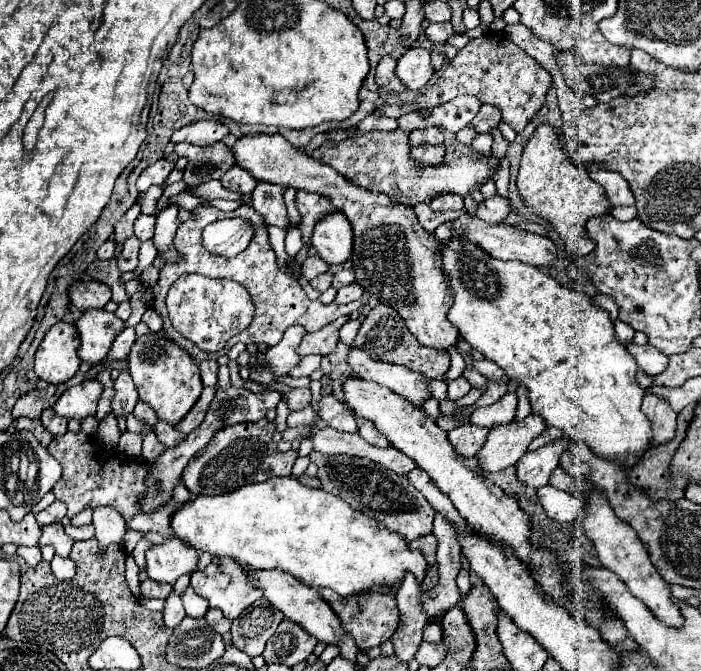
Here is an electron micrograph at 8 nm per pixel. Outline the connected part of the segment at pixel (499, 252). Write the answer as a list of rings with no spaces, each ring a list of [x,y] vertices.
[[[468,214],[454,220],[452,236],[468,238],[470,242],[482,246],[490,256],[500,258],[500,260],[520,260],[520,262],[526,262],[532,266],[552,266],[558,260],[556,244],[550,238],[526,232],[526,230],[510,226],[510,224],[486,224],[484,220],[478,220],[476,216],[468,216]]]

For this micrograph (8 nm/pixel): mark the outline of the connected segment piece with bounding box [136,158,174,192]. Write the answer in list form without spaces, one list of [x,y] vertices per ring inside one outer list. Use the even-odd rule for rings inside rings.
[[[164,158],[158,160],[158,162],[154,162],[152,166],[148,166],[148,168],[138,176],[136,188],[138,188],[140,192],[144,192],[144,190],[148,190],[148,188],[154,186],[154,184],[162,186],[164,180],[166,180],[166,176],[172,172],[172,168],[174,168],[174,164],[168,162],[168,160],[164,160]]]

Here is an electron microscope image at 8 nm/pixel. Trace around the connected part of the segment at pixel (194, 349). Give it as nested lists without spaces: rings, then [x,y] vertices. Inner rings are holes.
[[[242,204],[240,208],[236,208],[236,210],[232,210],[232,212],[222,212],[222,210],[214,208],[214,206],[206,206],[206,208],[198,206],[194,212],[196,212],[196,216],[194,216],[192,220],[182,222],[180,228],[178,228],[178,232],[176,232],[174,248],[176,248],[176,252],[180,254],[180,260],[162,266],[160,278],[158,278],[156,286],[152,288],[152,292],[154,292],[154,304],[152,304],[152,306],[154,306],[156,312],[160,312],[160,316],[162,316],[162,320],[164,320],[162,330],[164,330],[168,336],[172,336],[172,340],[178,342],[182,348],[186,348],[196,362],[202,362],[202,360],[218,360],[227,353],[227,347],[230,348],[230,346],[233,346],[234,343],[237,342],[256,344],[256,346],[264,344],[266,348],[272,348],[272,346],[278,344],[278,340],[282,338],[284,330],[286,330],[288,326],[292,326],[292,324],[300,324],[300,326],[304,326],[308,332],[316,332],[318,328],[334,322],[334,320],[340,318],[340,316],[352,314],[352,312],[356,312],[360,306],[366,304],[366,296],[364,296],[362,300],[358,300],[358,302],[350,302],[350,304],[344,304],[344,306],[340,306],[340,304],[322,304],[320,300],[316,300],[316,302],[310,300],[310,298],[306,296],[304,288],[300,286],[300,282],[278,268],[276,254],[274,254],[274,250],[272,250],[272,246],[270,246],[268,232],[266,232],[266,228],[264,228],[264,220],[260,218],[260,214],[258,214],[250,204]],[[220,218],[244,218],[244,220],[248,220],[248,222],[254,226],[254,238],[252,238],[252,242],[248,244],[248,248],[246,248],[244,252],[240,252],[240,254],[234,256],[234,258],[222,258],[222,256],[210,254],[210,252],[204,248],[204,244],[202,244],[202,230],[204,230],[208,224],[212,224],[212,222],[216,222],[216,220],[220,220]],[[188,272],[202,274],[202,276],[216,278],[216,280],[220,280],[220,278],[230,278],[230,280],[240,282],[242,286],[246,286],[246,290],[248,290],[250,296],[252,296],[252,302],[254,302],[254,306],[256,306],[256,316],[254,316],[252,324],[248,326],[248,330],[244,330],[244,332],[240,332],[232,337],[227,342],[227,347],[220,352],[212,354],[202,352],[196,344],[190,344],[190,340],[186,340],[180,332],[176,332],[176,330],[172,328],[172,324],[170,324],[170,318],[168,318],[168,312],[166,312],[166,306],[164,306],[166,292],[168,292],[168,288],[172,286],[172,282],[174,282],[176,278],[180,278],[182,274],[188,274]]]

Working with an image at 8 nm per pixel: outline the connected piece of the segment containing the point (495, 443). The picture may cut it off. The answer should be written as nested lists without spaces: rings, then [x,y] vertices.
[[[532,412],[522,422],[510,422],[496,426],[482,450],[476,454],[480,466],[486,472],[498,472],[516,464],[528,450],[528,444],[540,436],[546,428],[546,422],[538,412]]]

